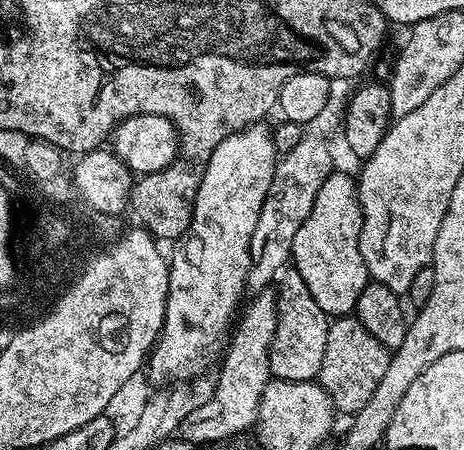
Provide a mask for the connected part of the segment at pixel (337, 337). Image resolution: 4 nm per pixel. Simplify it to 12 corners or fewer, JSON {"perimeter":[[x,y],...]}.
{"perimeter":[[346,315],[330,320],[316,380],[338,414],[358,413],[389,366]]}

